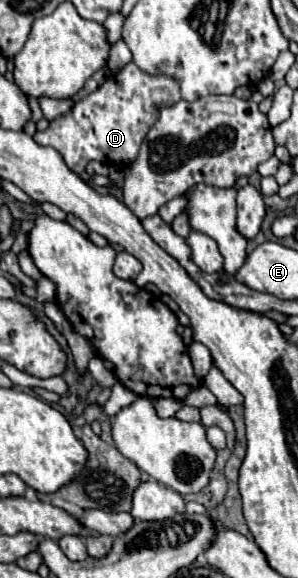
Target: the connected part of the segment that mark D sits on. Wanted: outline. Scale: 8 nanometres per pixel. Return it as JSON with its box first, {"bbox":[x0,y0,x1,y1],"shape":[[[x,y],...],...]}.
{"bbox":[33,62,181,174],"shape":[[[129,62],[109,76],[95,92],[79,100],[69,114],[51,120],[49,128],[37,132],[33,140],[41,146],[55,148],[75,174],[81,174],[89,160],[129,166],[137,158],[145,134],[157,122],[157,110],[161,110],[161,106],[173,106],[173,102],[179,100],[181,96],[175,78],[165,78],[165,74],[145,74]]]}

